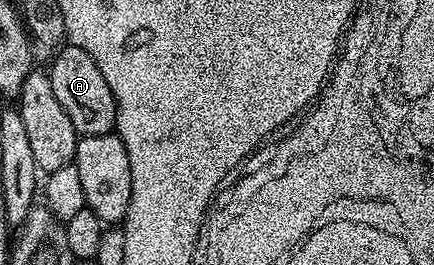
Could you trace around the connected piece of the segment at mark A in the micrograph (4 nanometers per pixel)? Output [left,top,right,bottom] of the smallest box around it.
[47,44,117,135]

